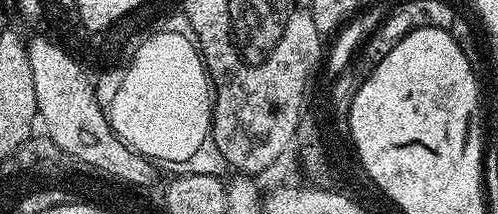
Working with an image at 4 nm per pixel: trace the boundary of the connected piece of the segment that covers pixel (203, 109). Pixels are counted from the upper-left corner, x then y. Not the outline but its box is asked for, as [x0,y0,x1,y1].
[109,36,213,160]

